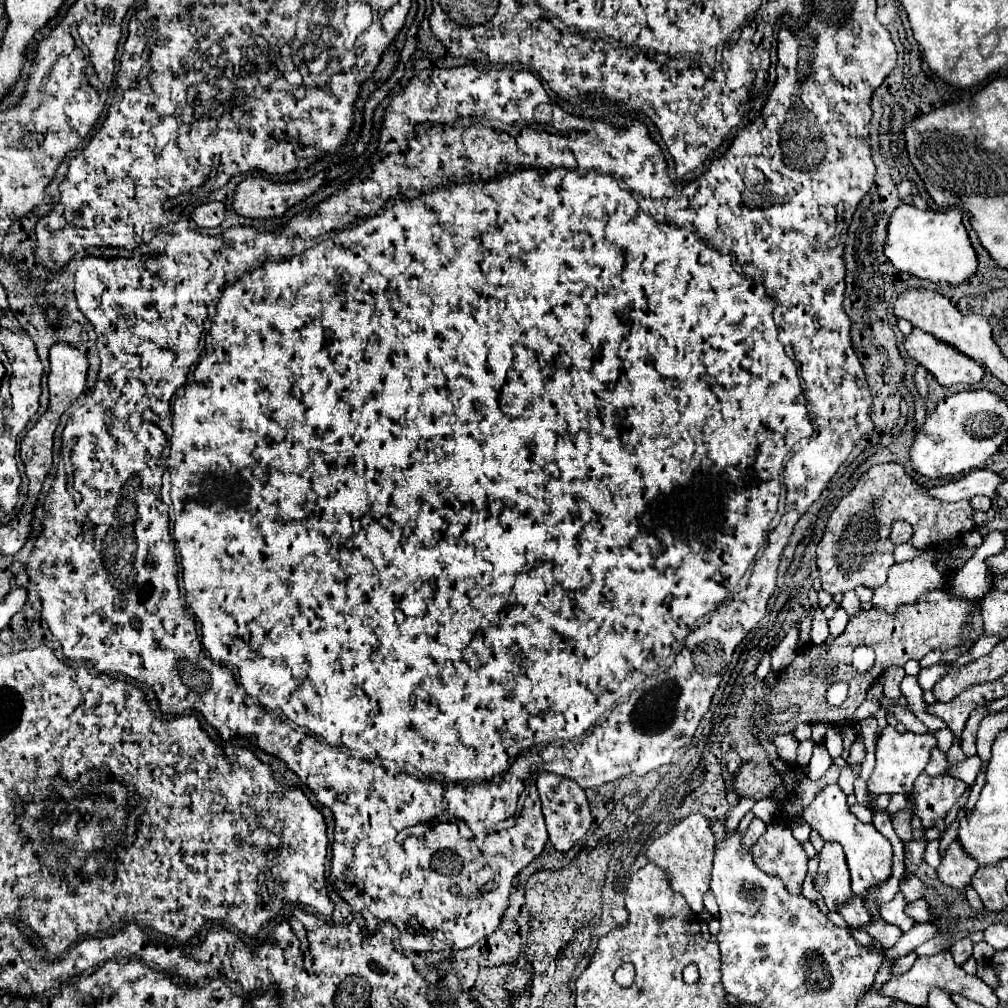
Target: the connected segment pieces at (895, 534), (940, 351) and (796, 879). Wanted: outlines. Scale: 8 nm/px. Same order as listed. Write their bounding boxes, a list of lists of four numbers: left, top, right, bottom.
[[889,520,913,544],[905,328,985,386],[751,824,809,894]]

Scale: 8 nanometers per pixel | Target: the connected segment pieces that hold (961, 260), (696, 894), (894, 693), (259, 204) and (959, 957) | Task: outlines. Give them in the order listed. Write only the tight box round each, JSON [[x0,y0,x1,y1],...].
[[883,204,977,284],[645,814,715,914],[883,668,905,700],[231,174,325,220],[949,938,973,966]]

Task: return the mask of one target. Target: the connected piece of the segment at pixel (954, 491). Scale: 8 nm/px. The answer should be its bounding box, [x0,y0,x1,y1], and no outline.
[923,470,1005,502]

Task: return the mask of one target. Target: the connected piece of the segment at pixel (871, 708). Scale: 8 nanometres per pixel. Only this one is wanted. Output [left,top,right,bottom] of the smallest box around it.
[853,700,879,730]

